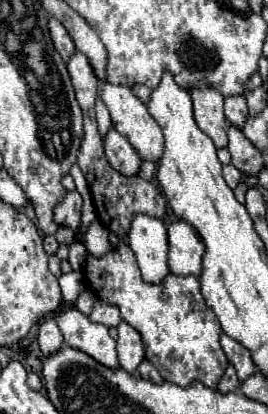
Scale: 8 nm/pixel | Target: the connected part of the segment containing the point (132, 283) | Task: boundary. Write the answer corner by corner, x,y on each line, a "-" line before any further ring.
121,242
117,250
101,258
87,256
85,280
103,302
119,306
121,318
143,336
145,358
165,380
179,386
189,386
193,380
209,388
217,386
229,362
219,344
221,324
205,304
197,276
169,274
161,284
147,284
141,278
135,254

